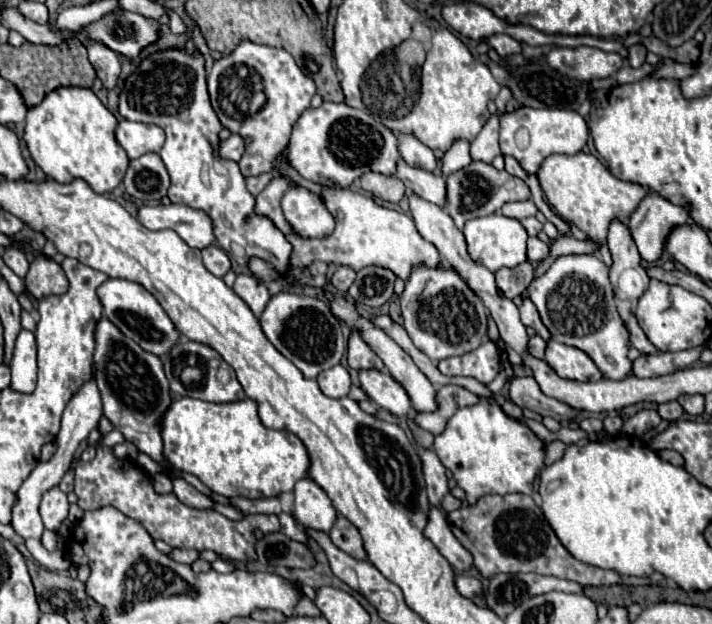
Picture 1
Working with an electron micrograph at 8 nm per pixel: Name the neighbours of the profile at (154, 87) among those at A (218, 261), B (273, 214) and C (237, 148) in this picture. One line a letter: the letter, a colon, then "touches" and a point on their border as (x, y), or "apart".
A: touches (224, 251)
B: touches (275, 228)
C: touches (223, 157)

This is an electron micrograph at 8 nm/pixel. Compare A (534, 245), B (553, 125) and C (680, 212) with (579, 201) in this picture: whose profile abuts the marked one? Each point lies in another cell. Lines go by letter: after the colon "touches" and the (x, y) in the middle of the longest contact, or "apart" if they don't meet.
A: apart
B: touches (554, 154)
C: touches (637, 206)

